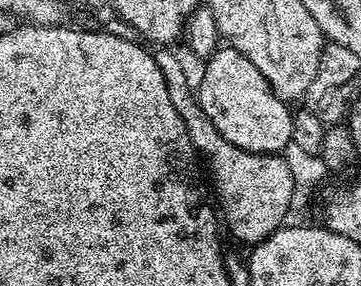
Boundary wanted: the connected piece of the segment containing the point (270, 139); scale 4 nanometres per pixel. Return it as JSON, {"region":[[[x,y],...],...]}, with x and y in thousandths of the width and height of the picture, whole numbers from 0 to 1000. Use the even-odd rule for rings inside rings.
{"region":[[[620,157],[598,168],[560,220],[562,262],[546,273],[546,339],[568,406],[657,517],[715,538],[767,538],[809,507],[812,385],[756,322],[745,280],[712,252],[712,234],[668,182]]]}

